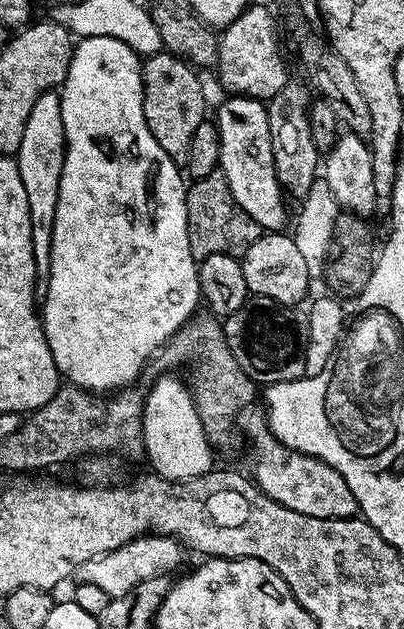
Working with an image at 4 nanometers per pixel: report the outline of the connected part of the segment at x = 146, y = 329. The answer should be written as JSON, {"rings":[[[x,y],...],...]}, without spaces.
{"rings":[[[90,36],[89,38],[81,38],[73,45],[72,59],[70,60],[70,68],[68,75],[64,78],[64,85],[59,91],[60,103],[62,104],[62,124],[64,125],[64,163],[62,164],[62,176],[58,184],[58,202],[54,208],[54,224],[52,225],[52,243],[50,244],[50,264],[46,281],[48,281],[48,291],[42,294],[42,321],[44,324],[44,335],[46,336],[46,344],[50,344],[50,352],[54,356],[54,364],[58,368],[61,379],[67,380],[71,385],[80,387],[81,390],[89,391],[97,396],[103,395],[105,392],[115,392],[131,387],[132,382],[144,370],[144,365],[159,351],[166,343],[172,339],[175,334],[188,323],[189,318],[197,313],[198,307],[201,305],[202,295],[200,292],[200,272],[198,269],[198,261],[191,255],[190,241],[187,236],[187,200],[185,198],[186,178],[182,173],[181,167],[174,160],[170,160],[170,156],[166,156],[166,152],[162,152],[162,144],[158,144],[158,140],[154,140],[154,136],[150,132],[150,128],[146,124],[146,116],[144,115],[144,72],[142,69],[141,55],[137,54],[128,47],[122,40],[111,39],[110,36]]]}

